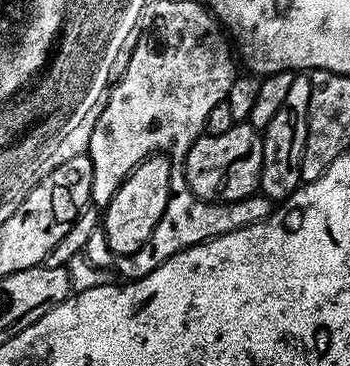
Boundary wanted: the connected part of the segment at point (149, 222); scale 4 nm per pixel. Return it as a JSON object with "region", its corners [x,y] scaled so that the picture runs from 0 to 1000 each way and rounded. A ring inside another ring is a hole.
{"region":[[[446,418],[409,434],[354,489],[297,566],[289,590],[289,628],[309,686],[331,702],[371,699],[409,672],[457,607],[486,536],[486,459],[483,429]]]}

